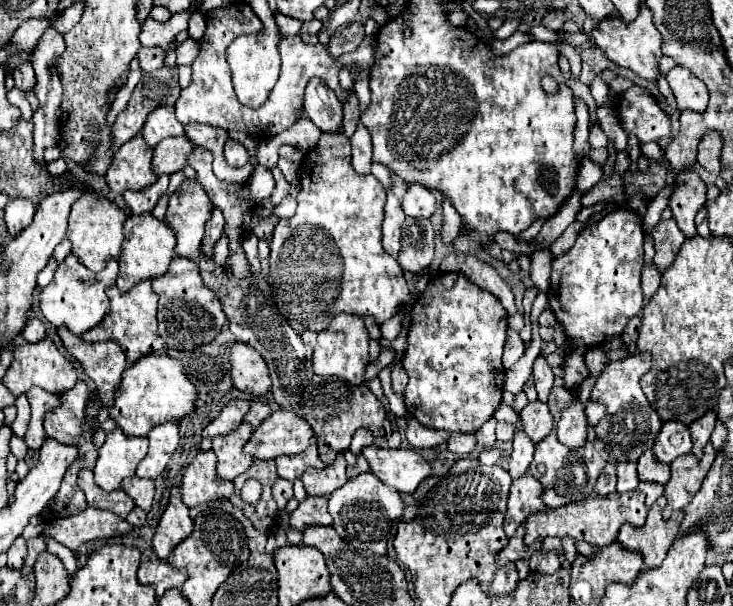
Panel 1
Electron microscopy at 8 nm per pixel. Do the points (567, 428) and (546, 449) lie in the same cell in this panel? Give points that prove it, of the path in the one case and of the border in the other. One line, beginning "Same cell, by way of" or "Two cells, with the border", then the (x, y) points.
Two cells, with the border (554, 427), (557, 429), (558, 439), (563, 444), (566, 444), (568, 447), (571, 447), (573, 449), (582, 448), (584, 442), (587, 441)

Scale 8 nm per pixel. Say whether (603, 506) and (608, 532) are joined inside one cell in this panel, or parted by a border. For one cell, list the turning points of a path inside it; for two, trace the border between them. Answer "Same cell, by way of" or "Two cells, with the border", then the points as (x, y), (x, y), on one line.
Same cell, by way of (613, 524)

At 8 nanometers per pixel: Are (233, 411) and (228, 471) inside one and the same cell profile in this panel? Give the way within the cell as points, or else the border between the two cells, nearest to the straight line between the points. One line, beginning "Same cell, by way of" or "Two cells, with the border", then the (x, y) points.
Two cells, with the border (213, 438), (218, 435), (231, 433), (243, 421)

